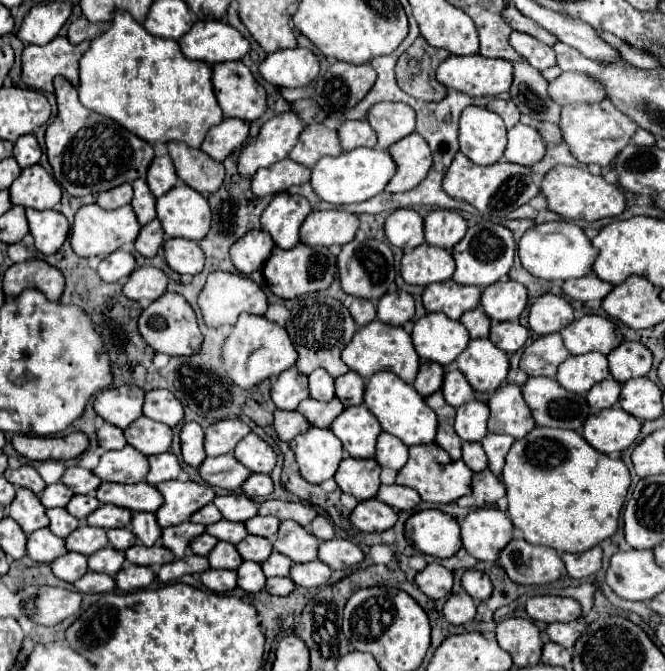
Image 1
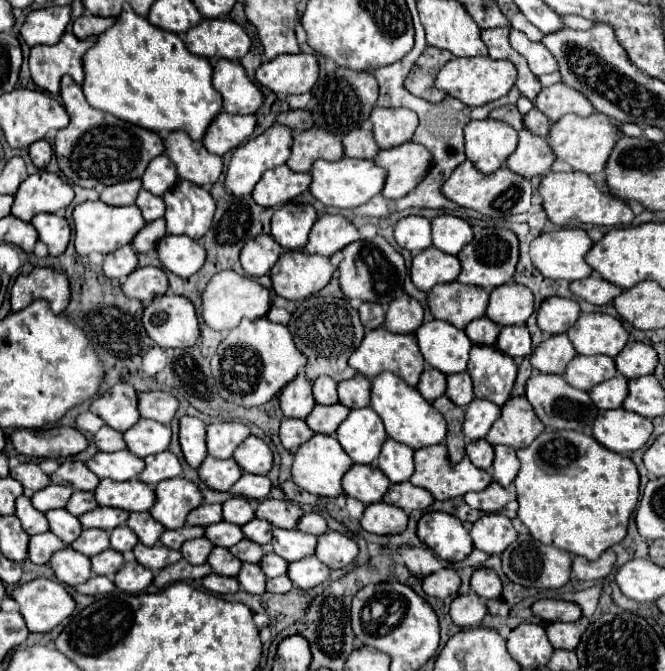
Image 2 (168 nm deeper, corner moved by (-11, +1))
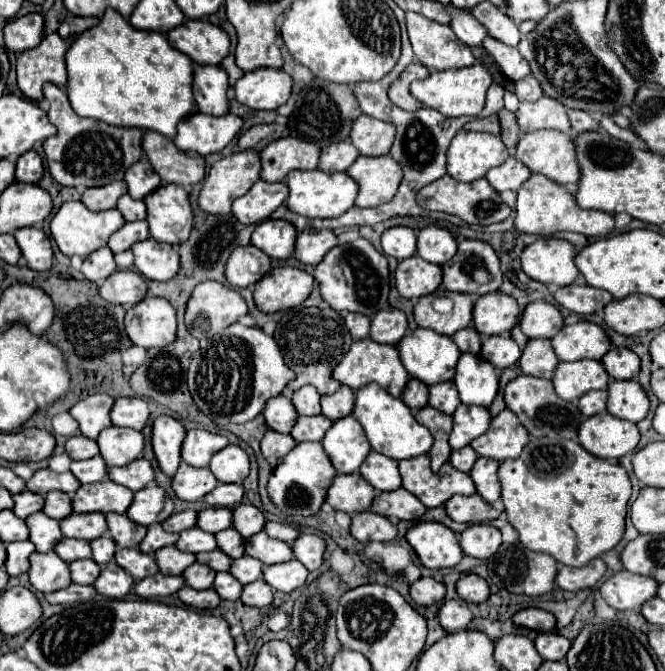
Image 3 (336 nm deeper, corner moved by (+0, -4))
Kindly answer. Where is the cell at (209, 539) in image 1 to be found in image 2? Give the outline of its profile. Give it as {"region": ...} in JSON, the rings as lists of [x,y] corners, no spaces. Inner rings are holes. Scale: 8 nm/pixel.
{"region":[[[194,538],[194,540],[186,540],[180,552],[182,552],[182,558],[188,560],[190,564],[204,564],[212,548],[214,544],[208,538]]]}

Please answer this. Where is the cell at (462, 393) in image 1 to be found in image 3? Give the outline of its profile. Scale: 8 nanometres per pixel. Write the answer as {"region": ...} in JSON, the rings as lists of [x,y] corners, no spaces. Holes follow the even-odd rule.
{"region":[[[453,381],[437,383],[429,387],[429,405],[433,405],[435,409],[451,415],[459,403],[461,401],[457,397],[457,387],[453,385]]]}

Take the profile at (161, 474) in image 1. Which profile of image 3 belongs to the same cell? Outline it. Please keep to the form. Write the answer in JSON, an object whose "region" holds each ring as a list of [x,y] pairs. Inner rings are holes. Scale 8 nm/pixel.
{"region":[[[137,459],[137,461],[131,461],[129,465],[123,465],[123,467],[111,467],[107,475],[115,483],[129,487],[133,493],[143,489],[151,481],[155,481],[155,471],[147,459]]]}

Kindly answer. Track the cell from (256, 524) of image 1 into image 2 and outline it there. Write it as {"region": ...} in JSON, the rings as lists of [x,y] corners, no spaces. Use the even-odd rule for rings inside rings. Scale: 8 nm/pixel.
{"region":[[[254,518],[242,526],[242,532],[244,532],[244,538],[248,538],[260,546],[266,546],[272,540],[272,526],[266,520]]]}

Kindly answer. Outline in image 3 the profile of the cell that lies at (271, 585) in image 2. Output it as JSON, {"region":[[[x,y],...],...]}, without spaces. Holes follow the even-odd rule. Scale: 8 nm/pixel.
{"region":[[[263,579],[253,581],[253,583],[243,587],[241,601],[245,605],[251,605],[251,607],[267,607],[273,601],[273,589]]]}

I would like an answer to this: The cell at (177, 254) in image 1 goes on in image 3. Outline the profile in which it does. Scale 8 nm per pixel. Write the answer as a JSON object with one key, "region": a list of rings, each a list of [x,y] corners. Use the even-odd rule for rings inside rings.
{"region":[[[145,239],[133,245],[135,267],[141,275],[153,281],[169,281],[179,273],[181,261],[179,253],[169,243],[157,243],[155,239]]]}

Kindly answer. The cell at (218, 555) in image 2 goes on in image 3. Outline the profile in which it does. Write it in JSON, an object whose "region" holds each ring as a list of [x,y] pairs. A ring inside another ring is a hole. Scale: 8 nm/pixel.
{"region":[[[193,563],[189,569],[185,569],[183,577],[187,579],[187,585],[193,589],[211,589],[213,581],[215,581],[215,571],[207,565],[201,563]]]}

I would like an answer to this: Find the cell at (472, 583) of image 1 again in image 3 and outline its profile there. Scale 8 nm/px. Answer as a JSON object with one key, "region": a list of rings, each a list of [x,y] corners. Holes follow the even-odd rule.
{"region":[[[469,573],[457,581],[457,595],[467,603],[483,603],[489,599],[489,585],[483,577]]]}

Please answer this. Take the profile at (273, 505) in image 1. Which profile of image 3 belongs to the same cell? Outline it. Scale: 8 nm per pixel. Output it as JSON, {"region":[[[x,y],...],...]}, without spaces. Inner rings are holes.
{"region":[[[237,505],[233,509],[233,527],[243,537],[253,537],[265,529],[265,515],[255,505]]]}

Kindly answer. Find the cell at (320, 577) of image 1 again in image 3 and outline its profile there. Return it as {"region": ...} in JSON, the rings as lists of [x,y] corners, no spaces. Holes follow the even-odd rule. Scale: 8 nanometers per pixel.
{"region":[[[297,559],[263,569],[263,579],[275,591],[283,591],[283,593],[291,593],[291,591],[303,587],[307,583],[307,575],[309,575],[309,571]]]}

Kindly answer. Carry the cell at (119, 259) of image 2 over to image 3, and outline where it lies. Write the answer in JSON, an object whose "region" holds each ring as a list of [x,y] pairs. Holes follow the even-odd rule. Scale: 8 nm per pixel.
{"region":[[[101,247],[101,249],[93,251],[89,257],[85,257],[83,267],[81,267],[81,273],[93,283],[107,279],[113,271],[117,271],[117,263],[115,263],[113,251],[109,247]]]}

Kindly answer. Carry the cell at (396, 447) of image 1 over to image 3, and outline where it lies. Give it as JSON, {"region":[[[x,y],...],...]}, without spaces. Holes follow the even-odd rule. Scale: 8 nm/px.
{"region":[[[371,451],[359,471],[365,477],[365,481],[369,481],[377,491],[391,491],[401,487],[397,461],[391,457],[385,457],[383,453]]]}

